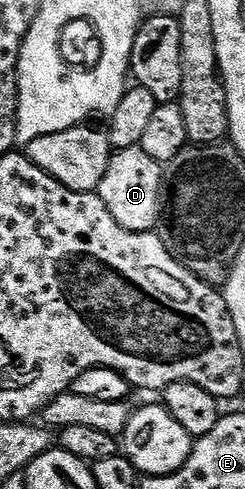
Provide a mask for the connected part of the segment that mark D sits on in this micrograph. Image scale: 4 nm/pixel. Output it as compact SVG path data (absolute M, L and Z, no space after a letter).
M140 145L116 150L110 156L107 175L103 175L101 180L99 196L103 199L103 203L107 203L107 211L111 211L111 215L115 215L115 223L119 223L119 227L127 227L127 231L135 231L136 233L148 233L156 230L157 223L161 220L162 176L162 162L151 159L151 155L147 155L147 151L143 151Z

